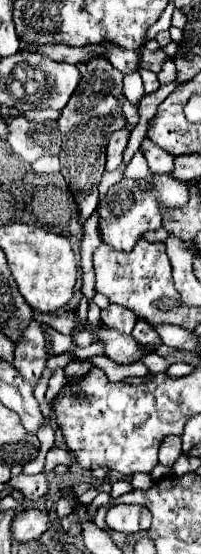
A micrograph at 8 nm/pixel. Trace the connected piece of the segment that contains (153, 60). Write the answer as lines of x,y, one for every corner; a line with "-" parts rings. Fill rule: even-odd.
142,48
142,62
140,62
140,66
144,66
144,68
148,68
148,70
152,70
152,72
160,72
162,70
162,64
168,60
170,56
162,50
162,48
158,48
156,52
150,52
150,50
146,50
146,48

